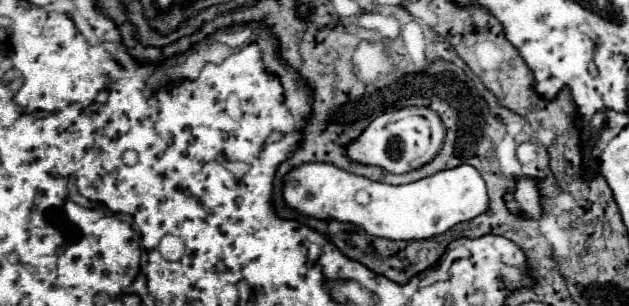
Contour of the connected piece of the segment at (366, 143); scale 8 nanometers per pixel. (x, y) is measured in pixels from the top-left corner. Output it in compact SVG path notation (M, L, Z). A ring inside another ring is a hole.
M430 108L422 110L422 116L412 114L400 120L386 120L384 116L378 116L356 140L352 140L352 146L348 150L348 156L352 162L368 164L368 166L380 166L386 172L402 174L416 170L424 164L428 164L442 148L446 136L446 128L436 112Z

